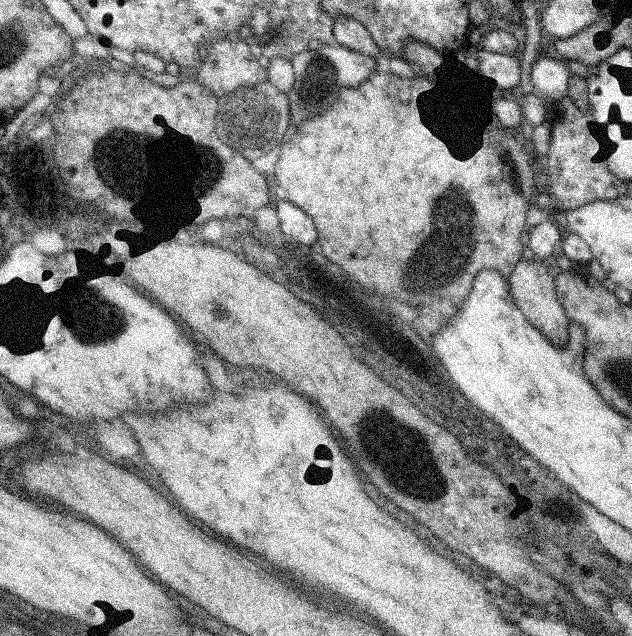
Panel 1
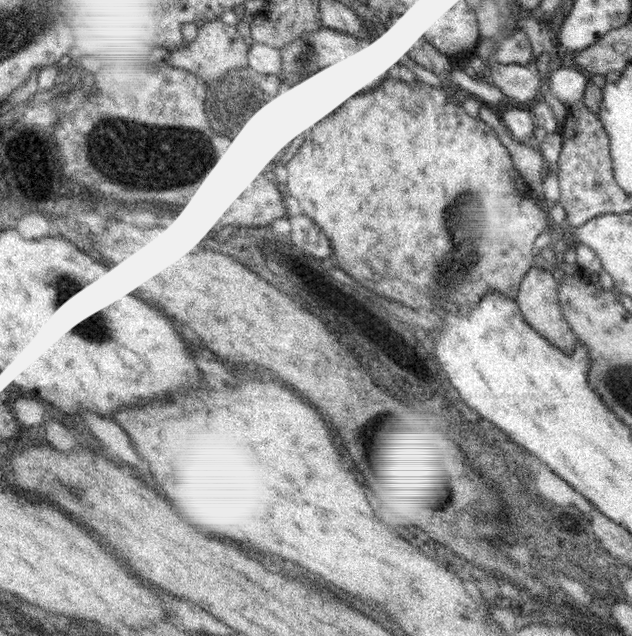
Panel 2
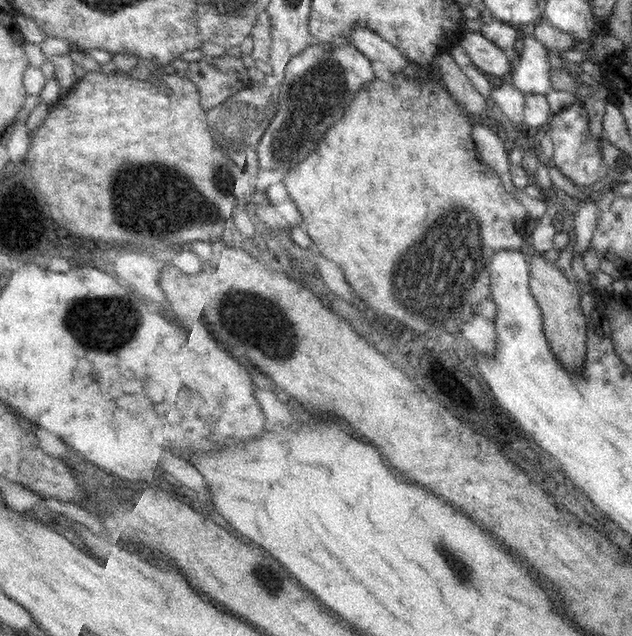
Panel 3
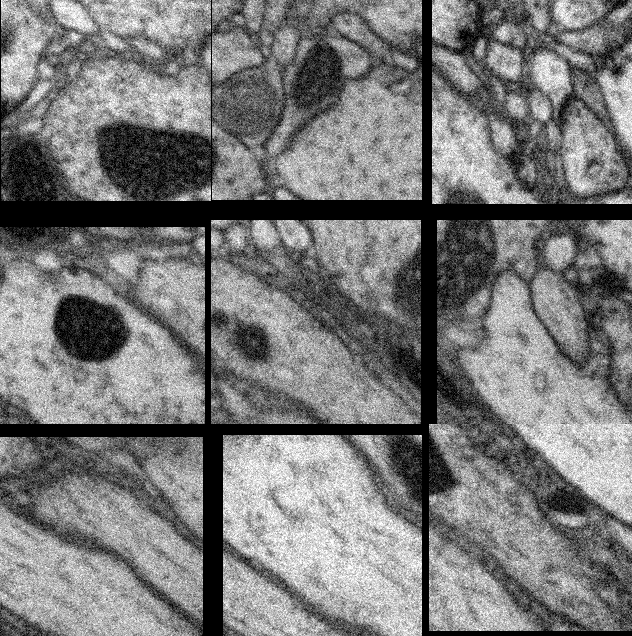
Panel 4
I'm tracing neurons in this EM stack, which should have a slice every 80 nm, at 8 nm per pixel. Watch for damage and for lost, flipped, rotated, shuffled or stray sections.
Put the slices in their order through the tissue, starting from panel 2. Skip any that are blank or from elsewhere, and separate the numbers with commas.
2, 1, 4, 3

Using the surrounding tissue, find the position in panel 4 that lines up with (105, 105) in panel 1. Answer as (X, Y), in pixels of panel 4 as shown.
(106, 94)

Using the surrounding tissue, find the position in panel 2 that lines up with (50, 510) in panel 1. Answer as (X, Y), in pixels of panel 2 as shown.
(56, 518)

